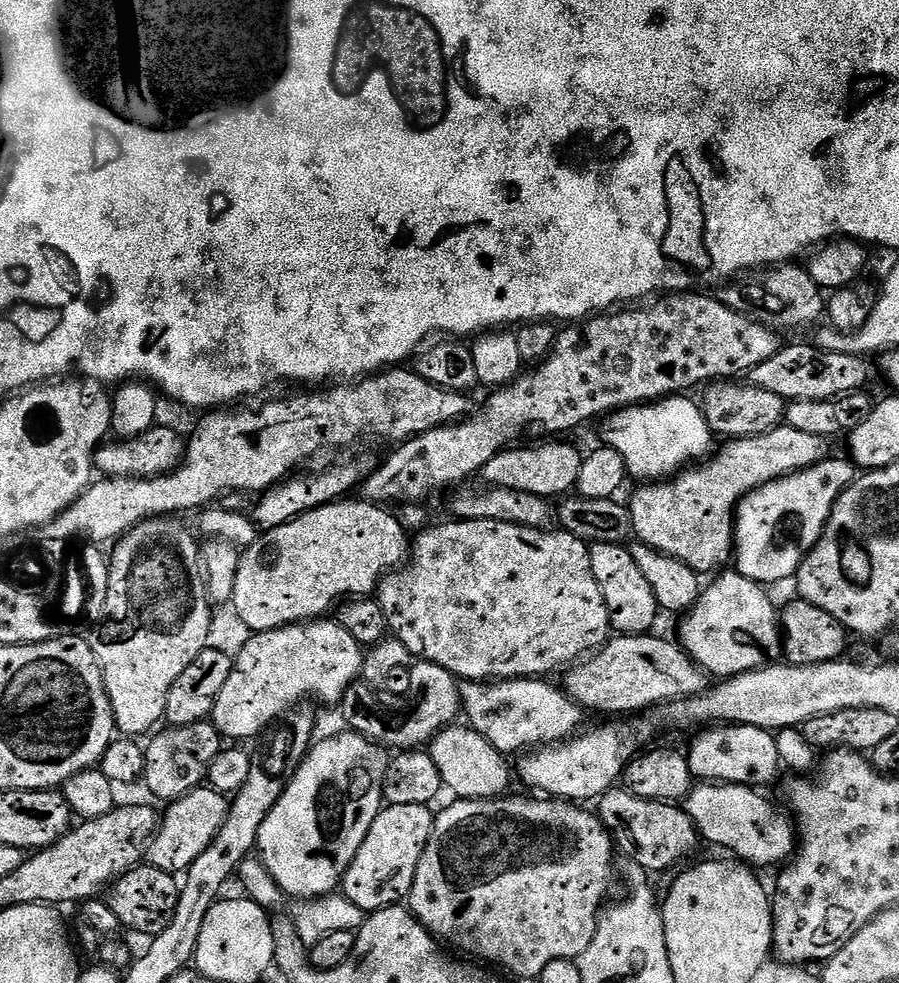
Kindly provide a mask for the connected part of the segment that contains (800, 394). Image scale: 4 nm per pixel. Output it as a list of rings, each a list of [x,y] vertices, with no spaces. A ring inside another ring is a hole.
[[[815,343],[792,344],[781,347],[780,351],[774,354],[774,358],[766,358],[762,366],[753,368],[750,373],[751,383],[757,384],[762,390],[770,390],[770,394],[778,394],[786,402],[793,400],[836,400],[847,392],[856,392],[868,384],[869,361],[863,356],[851,356],[850,354],[838,354],[818,350]]]

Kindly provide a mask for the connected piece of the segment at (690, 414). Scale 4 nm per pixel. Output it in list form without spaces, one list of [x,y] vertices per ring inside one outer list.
[[[677,394],[662,400],[653,400],[646,404],[633,404],[631,408],[617,408],[615,412],[603,417],[604,429],[600,436],[607,447],[613,448],[625,459],[627,475],[636,482],[660,482],[671,478],[677,472],[689,467],[693,462],[700,462],[713,451],[714,433],[706,422],[703,407],[684,394]]]

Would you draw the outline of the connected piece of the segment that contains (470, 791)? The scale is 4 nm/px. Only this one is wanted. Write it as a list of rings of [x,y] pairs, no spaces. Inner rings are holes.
[[[449,726],[444,728],[430,741],[430,755],[434,758],[434,766],[438,766],[438,774],[442,778],[444,788],[452,791],[453,797],[462,800],[495,800],[509,791],[508,783],[514,780],[514,772],[508,769],[505,757],[482,734],[478,734],[467,726]]]

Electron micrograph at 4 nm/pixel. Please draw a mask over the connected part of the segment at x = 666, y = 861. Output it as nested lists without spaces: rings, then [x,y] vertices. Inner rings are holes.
[[[623,786],[611,788],[598,801],[598,815],[604,827],[612,833],[617,849],[632,859],[635,867],[649,874],[664,872],[675,864],[683,865],[688,855],[698,845],[698,833],[694,822],[684,813],[683,807],[666,800],[638,798]]]

